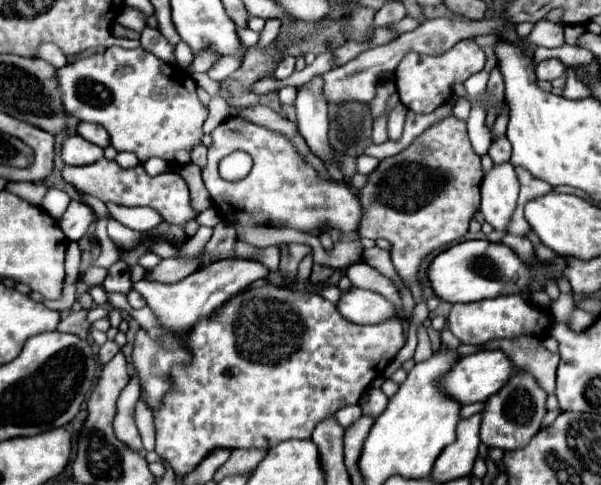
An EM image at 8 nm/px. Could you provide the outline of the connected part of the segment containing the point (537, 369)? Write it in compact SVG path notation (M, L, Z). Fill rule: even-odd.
M520 335L520 339L498 339L490 341L486 349L500 349L504 351L520 369L528 369L534 379L538 379L538 385L544 387L544 391L550 395L554 393L554 381L556 381L556 369L560 355L550 353L542 339L532 335Z

